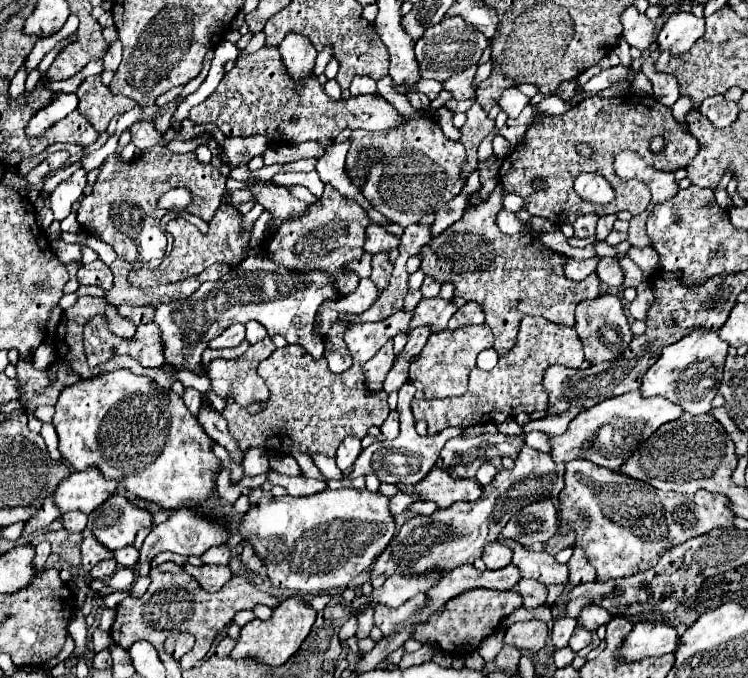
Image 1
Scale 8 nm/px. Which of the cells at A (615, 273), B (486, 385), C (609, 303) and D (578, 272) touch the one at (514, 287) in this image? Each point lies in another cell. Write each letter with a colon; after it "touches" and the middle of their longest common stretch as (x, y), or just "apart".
A: touches (598, 277)
B: touches (538, 315)
C: touches (579, 303)
D: touches (574, 279)

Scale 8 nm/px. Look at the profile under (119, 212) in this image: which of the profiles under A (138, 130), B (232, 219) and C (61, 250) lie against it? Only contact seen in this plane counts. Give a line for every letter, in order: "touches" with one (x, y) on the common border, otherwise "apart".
A: touches (152, 147)
B: touches (214, 212)
C: apart

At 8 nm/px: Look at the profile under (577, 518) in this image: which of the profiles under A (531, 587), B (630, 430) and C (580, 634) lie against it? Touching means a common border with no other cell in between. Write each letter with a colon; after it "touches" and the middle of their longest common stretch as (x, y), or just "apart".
A: apart
B: touches (593, 462)
C: apart

